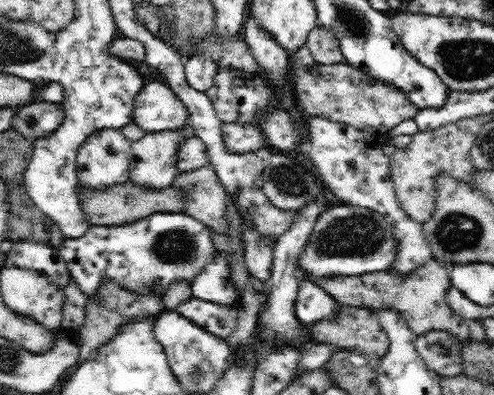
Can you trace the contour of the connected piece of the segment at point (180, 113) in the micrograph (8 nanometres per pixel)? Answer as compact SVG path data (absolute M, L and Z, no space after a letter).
M148 82L135 97L133 122L147 133L182 130L189 126L190 113L183 101L165 84Z

